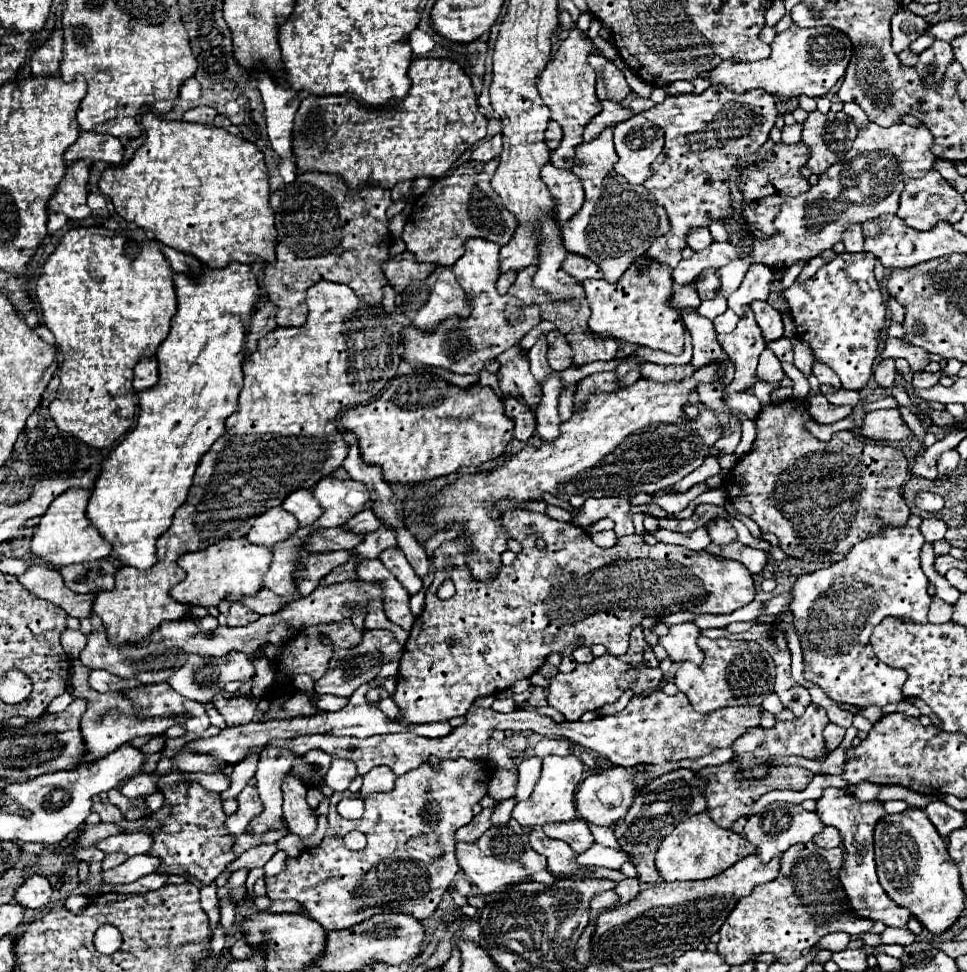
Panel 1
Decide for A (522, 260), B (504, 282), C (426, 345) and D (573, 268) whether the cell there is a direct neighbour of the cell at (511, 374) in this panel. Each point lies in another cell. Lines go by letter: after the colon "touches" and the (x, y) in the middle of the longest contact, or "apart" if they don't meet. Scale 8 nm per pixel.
A: apart
B: apart
C: touches (506, 349)
D: apart

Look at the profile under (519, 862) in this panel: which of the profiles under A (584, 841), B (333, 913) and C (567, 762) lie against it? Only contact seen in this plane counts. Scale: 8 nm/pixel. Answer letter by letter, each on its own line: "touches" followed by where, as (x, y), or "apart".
A: apart
B: touches (456, 857)
C: touches (517, 821)

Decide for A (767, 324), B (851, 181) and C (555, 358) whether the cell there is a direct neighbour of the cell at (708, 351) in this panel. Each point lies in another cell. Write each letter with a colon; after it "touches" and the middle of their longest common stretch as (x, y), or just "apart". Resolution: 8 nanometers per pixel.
A: apart
B: touches (704, 316)
C: apart

